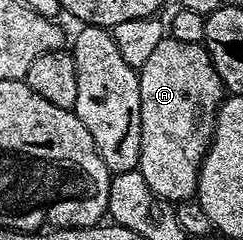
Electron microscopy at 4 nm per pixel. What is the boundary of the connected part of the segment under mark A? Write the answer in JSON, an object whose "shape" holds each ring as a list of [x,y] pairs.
{"shape":[[[171,37],[158,41],[154,53],[150,53],[146,65],[139,68],[138,74],[142,97],[142,141],[138,170],[142,177],[146,177],[146,185],[158,198],[175,205],[196,194],[200,166],[204,164],[204,155],[212,144],[213,133],[216,132],[216,115],[220,112],[220,104],[226,98],[224,83],[218,77],[203,43],[178,41]]]}

